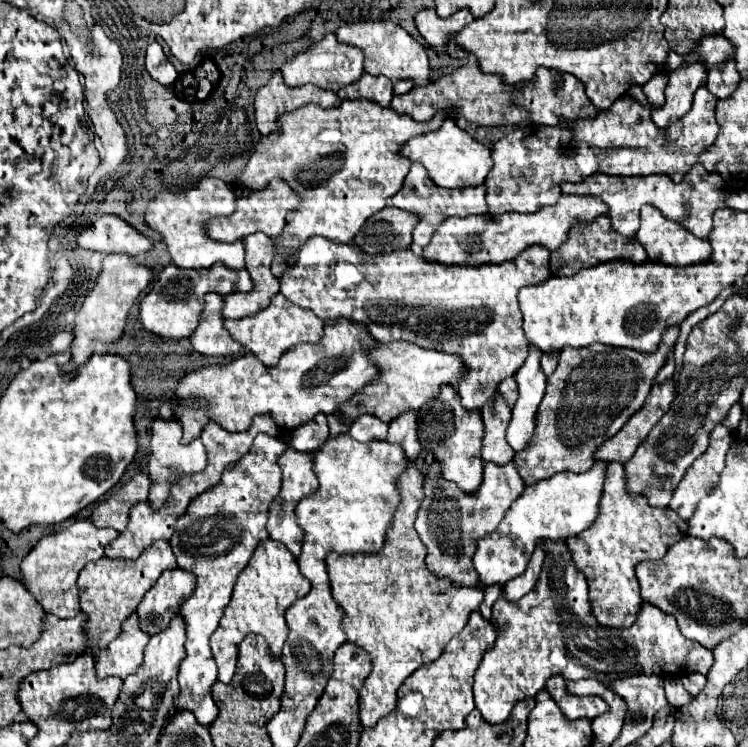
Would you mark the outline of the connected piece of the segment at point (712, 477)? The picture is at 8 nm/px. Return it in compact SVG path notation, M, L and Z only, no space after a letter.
M718 424L710 434L708 450L688 468L684 480L672 494L668 508L672 508L682 520L688 520L696 508L696 504L704 498L704 492L712 488L716 480L720 480L720 472L724 468L724 456L732 446L732 434L726 426Z

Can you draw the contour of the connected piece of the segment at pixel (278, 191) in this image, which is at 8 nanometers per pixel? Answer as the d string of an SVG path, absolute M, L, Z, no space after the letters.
M272 180L266 188L238 198L234 214L210 218L204 224L204 230L212 240L220 240L220 242L236 242L252 232L264 232L266 236L274 238L282 232L282 228L286 224L286 214L288 214L288 210L296 208L296 204L298 204L296 192L292 192L292 188L288 188L288 184L284 184L284 180Z

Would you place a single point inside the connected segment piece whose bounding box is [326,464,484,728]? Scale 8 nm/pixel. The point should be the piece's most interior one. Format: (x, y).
(395, 609)

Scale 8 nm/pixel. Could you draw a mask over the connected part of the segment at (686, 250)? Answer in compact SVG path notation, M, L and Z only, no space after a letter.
M644 206L642 214L640 214L640 220L642 220L642 224L640 224L640 230L638 230L636 238L644 246L644 250L648 252L652 262L660 262L660 264L666 264L666 266L680 266L682 268L682 266L690 266L690 264L706 262L710 258L712 248L710 248L706 238L692 236L692 232L682 228L678 222L660 216L658 208Z

